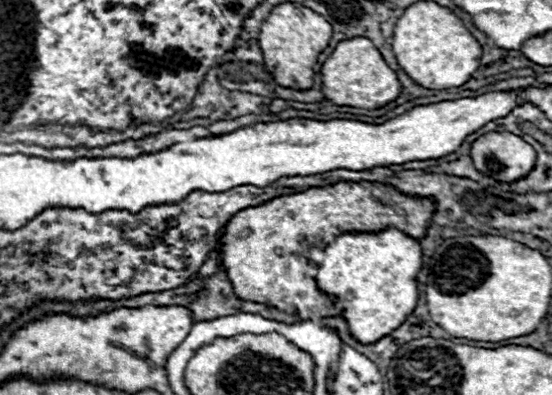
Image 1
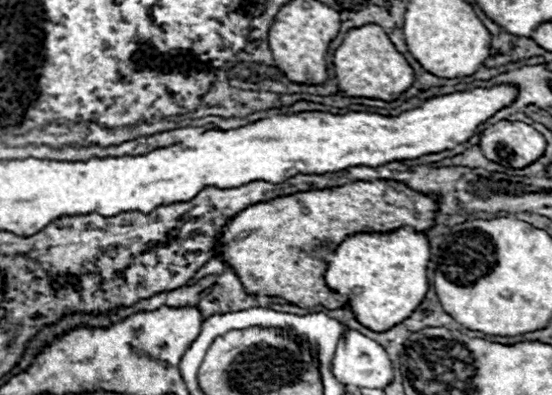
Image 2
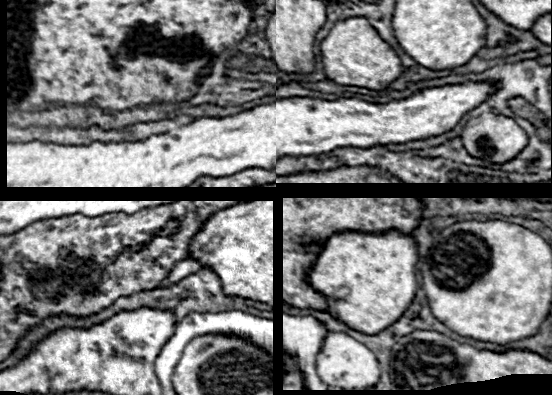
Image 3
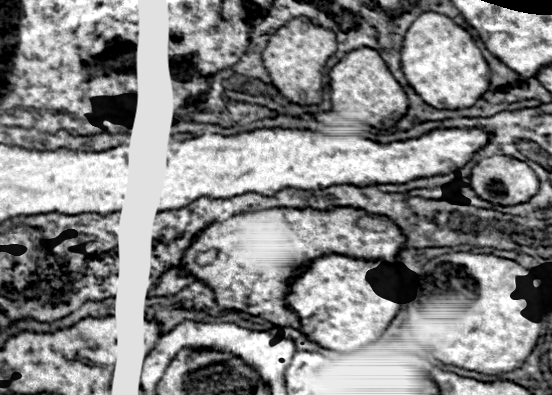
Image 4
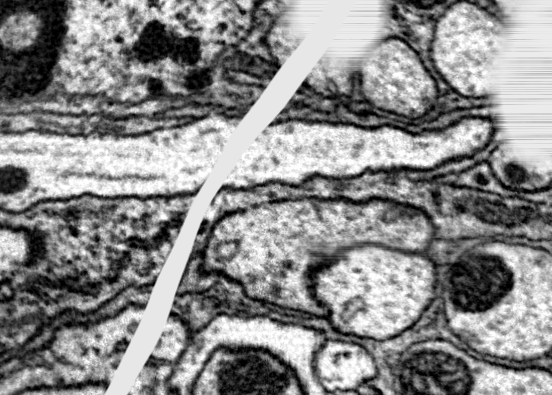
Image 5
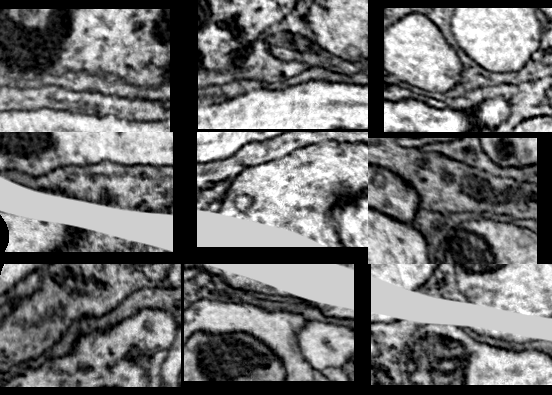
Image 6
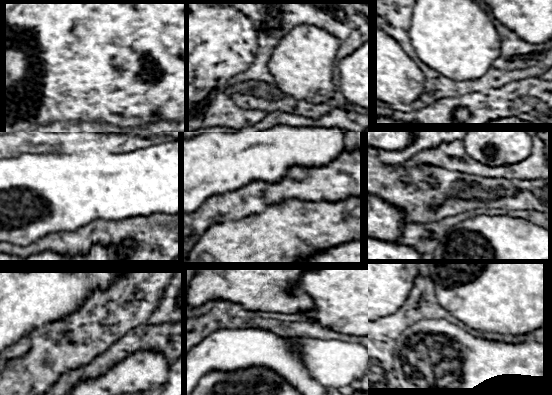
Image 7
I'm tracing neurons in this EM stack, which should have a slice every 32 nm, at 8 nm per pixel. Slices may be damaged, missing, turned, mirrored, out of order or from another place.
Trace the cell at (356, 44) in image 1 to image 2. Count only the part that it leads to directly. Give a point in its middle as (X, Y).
(367, 66)

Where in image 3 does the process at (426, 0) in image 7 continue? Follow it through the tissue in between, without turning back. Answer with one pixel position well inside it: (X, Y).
(439, 27)

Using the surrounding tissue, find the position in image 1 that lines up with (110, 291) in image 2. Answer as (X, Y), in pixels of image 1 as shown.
(93, 289)

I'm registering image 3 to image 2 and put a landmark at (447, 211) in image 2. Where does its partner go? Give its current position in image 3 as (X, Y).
(439, 211)

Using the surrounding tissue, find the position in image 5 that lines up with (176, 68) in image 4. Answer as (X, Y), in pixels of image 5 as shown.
(183, 50)

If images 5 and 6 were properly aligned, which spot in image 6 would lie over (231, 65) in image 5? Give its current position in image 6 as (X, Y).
(275, 41)

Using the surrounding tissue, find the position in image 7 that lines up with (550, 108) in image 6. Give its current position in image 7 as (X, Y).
(516, 110)

